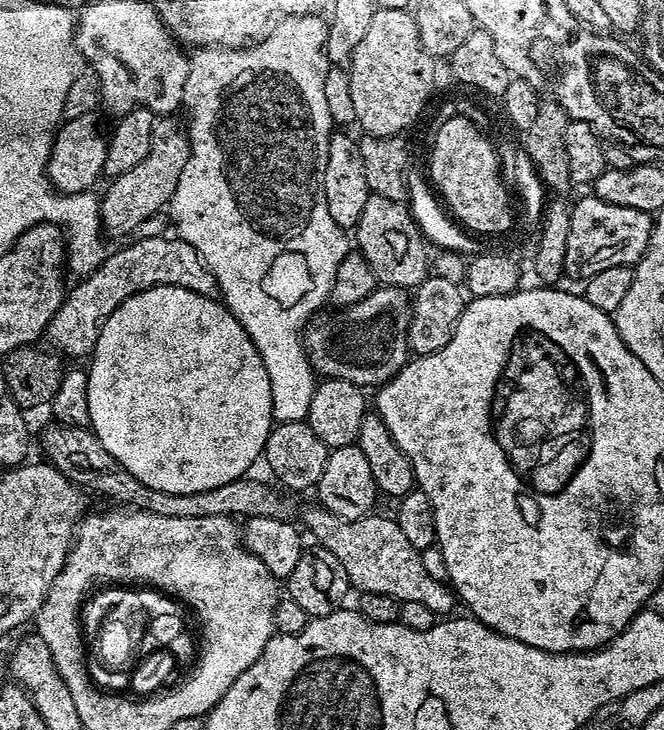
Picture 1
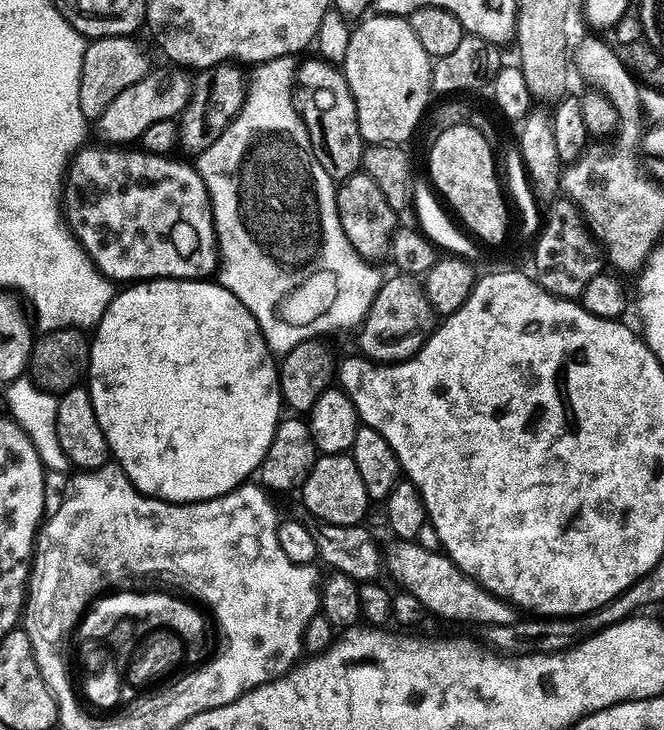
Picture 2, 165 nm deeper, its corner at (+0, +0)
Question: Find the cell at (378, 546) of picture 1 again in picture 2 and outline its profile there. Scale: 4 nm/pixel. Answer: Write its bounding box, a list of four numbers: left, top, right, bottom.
[382,539,514,626]

